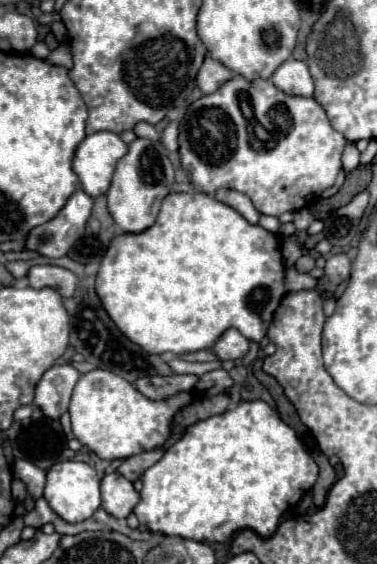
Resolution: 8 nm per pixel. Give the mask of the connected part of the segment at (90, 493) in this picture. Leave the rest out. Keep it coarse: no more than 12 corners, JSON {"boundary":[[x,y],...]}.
{"boundary":[[63,460],[49,468],[43,498],[65,522],[101,506],[93,466]]}

